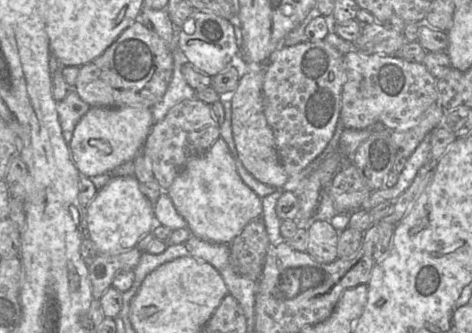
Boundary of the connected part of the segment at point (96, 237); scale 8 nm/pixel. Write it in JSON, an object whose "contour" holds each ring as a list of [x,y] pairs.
{"contour":[[[135,176],[112,177],[86,207],[86,217],[89,238],[98,254],[120,254],[136,248],[140,238],[152,232],[156,224],[154,205],[141,192]]]}

